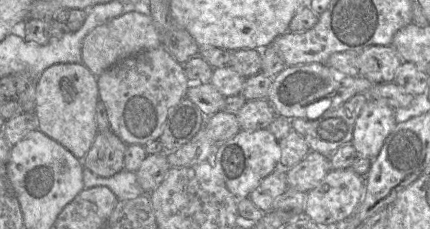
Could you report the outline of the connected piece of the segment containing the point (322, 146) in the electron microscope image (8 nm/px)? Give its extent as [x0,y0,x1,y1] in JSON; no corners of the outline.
[290,94,367,157]

